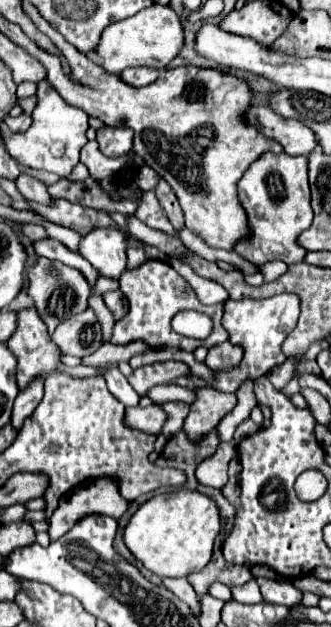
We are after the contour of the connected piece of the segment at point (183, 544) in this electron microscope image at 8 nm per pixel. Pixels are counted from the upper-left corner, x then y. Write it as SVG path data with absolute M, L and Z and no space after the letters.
M180 489L176 493L154 495L140 505L124 531L124 543L152 573L160 577L186 577L210 561L218 533L220 513L216 503L198 491Z

